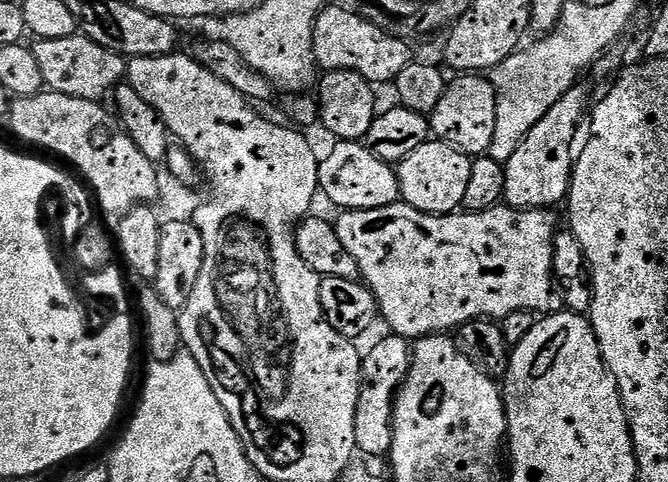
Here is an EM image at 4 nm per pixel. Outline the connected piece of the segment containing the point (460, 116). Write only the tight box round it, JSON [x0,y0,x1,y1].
[430,74,496,158]

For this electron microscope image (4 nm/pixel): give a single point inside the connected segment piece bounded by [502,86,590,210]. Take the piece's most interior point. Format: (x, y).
(538, 175)

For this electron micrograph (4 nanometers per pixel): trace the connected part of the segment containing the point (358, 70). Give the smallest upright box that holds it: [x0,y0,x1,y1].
[312,6,414,86]

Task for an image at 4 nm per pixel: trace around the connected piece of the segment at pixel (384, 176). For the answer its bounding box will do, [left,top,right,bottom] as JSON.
[320,140,400,212]

